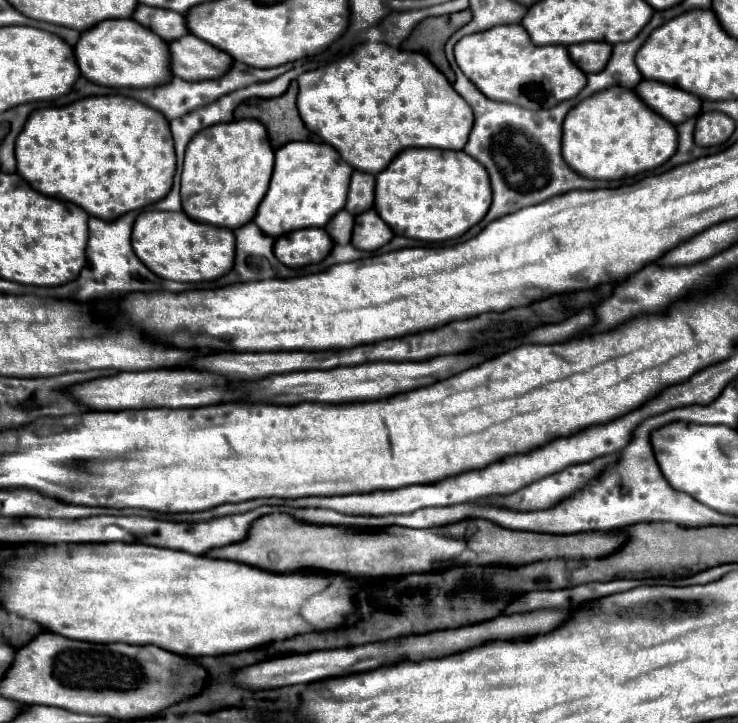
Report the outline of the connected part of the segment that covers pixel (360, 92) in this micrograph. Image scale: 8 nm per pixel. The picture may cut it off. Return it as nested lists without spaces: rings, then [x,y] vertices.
[[[380,42],[362,44],[342,60],[304,72],[298,76],[298,86],[298,112],[306,128],[318,134],[326,144],[334,146],[354,170],[374,176],[406,148],[462,150],[474,124],[472,108],[458,92],[454,92],[446,76],[424,54],[404,52]]]

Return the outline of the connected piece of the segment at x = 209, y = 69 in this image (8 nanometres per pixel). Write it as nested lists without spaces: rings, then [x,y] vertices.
[[[194,34],[170,42],[170,58],[172,74],[188,82],[220,78],[220,74],[232,66],[232,58],[224,50],[196,38]]]

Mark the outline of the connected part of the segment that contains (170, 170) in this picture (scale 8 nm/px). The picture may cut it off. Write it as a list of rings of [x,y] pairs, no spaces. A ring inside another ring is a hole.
[[[90,96],[90,98],[82,98],[70,106],[64,108],[40,108],[34,110],[28,118],[28,122],[24,124],[24,130],[20,132],[20,136],[16,138],[16,166],[18,166],[18,174],[34,188],[40,190],[46,196],[52,198],[62,198],[68,200],[80,208],[84,208],[90,216],[96,218],[104,218],[104,220],[116,220],[120,214],[126,214],[130,210],[138,210],[138,208],[146,208],[154,202],[160,202],[172,188],[172,178],[176,172],[176,154],[174,154],[174,142],[172,142],[172,134],[170,134],[170,126],[168,120],[152,110],[150,106],[144,106],[142,102],[136,102],[132,98],[126,96]]]

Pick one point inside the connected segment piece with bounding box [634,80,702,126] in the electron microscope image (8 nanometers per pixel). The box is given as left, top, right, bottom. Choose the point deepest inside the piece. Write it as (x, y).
(674, 105)

